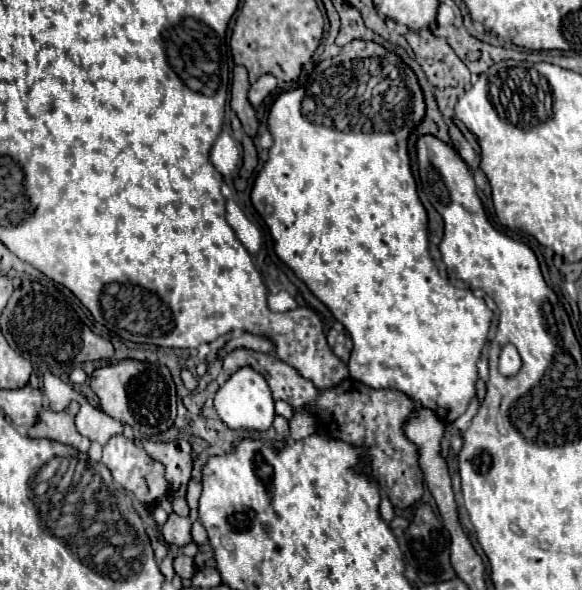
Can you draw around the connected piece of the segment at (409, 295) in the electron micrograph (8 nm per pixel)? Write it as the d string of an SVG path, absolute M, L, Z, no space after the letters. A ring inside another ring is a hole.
M351 41L345 47L341 47L337 57L331 57L317 65L317 77L311 85L281 93L277 101L273 103L269 111L269 131L273 135L273 147L269 149L267 163L263 165L263 169L259 171L255 179L255 185L251 191L251 203L255 205L255 209L259 211L259 215L269 227L275 253L279 255L279 259L295 271L295 275L313 291L313 295L321 303L329 307L335 319L341 321L345 329L349 331L353 339L353 351L349 357L351 377L373 389L405 391L415 403L435 411L435 415L441 421L453 423L459 415L467 411L469 401L475 397L475 383L479 379L477 361L487 341L493 311L485 305L483 299L475 297L471 291L457 289L447 279L443 279L431 259L425 207L417 195L417 183L411 171L411 159L407 151L409 135L423 121L423 117L425 117L425 97L423 97L423 89L417 81L415 71L407 63L403 63L403 59L397 53L385 49L383 45L375 41Z

